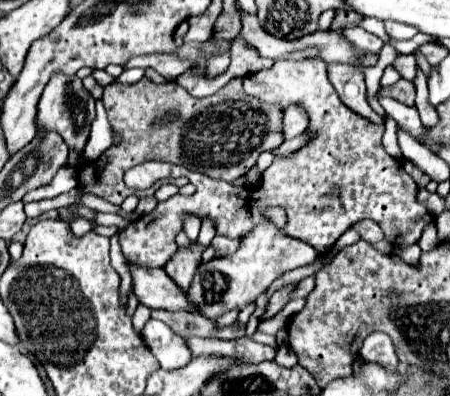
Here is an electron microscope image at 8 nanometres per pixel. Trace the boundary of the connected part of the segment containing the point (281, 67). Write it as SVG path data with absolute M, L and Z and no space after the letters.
M306 59L306 61L276 61L270 69L252 73L248 77L244 77L244 91L248 95L254 95L262 101L268 103L280 103L284 109L290 103L300 103L306 107L308 115L310 115L310 131L316 133L314 141L308 143L304 149L300 149L298 153L294 153L292 157L286 159L274 159L274 163L264 171L264 181L260 187L250 189L250 197L242 197L242 187L234 187L230 183L224 181L216 181L210 179L202 173L192 173L182 167L182 174L190 179L190 183L196 185L196 193L190 197L182 197L182 195L174 195L168 201L162 201L160 205L156 205L156 209L148 215L142 215L140 219L132 221L122 233L120 233L120 247L124 257L132 263L132 265L140 265L140 267L164 267L164 263L176 253L176 241L174 237L182 231L182 215L186 211L196 213L198 217L212 217L216 221L216 233L226 235L226 237L244 237L246 233L252 231L254 225L260 223L260 209L262 205L280 205L286 209L288 213L288 223L284 227L284 233L288 233L290 237L296 237L304 243L310 243L314 249L318 249L318 253L326 253L334 241L346 231L350 229L354 223L362 221L362 219L372 219L374 223L380 225L380 229L384 231L386 239L392 245L412 245L418 243L422 229L434 221L434 217L424 209L424 205L420 205L416 201L416 191L418 185L414 183L414 179L402 169L400 161L396 161L394 157L390 157L384 147L382 147L382 135L384 135L384 125L380 123L372 123L364 117L360 117L358 113L350 111L340 97L336 95L332 83L328 81L328 73L326 73L326 63L322 59Z

